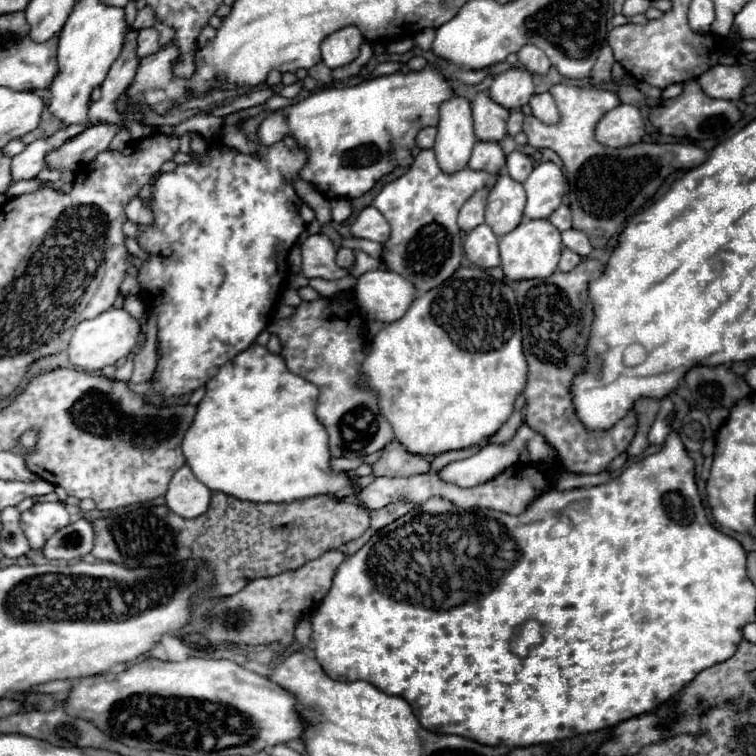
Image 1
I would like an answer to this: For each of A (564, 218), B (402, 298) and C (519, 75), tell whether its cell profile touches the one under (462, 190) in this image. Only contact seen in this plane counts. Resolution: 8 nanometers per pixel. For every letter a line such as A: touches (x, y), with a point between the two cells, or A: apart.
A: apart
B: touches (405, 278)
C: apart

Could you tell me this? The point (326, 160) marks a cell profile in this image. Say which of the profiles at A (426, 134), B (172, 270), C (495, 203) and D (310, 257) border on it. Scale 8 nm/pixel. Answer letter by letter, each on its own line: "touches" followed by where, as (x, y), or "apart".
A: touches (422, 128)
B: touches (281, 141)
C: apart
D: apart

